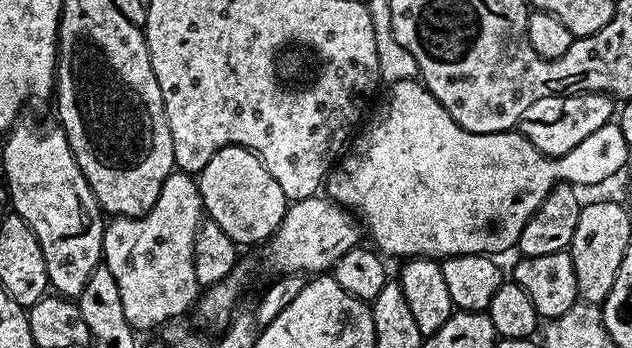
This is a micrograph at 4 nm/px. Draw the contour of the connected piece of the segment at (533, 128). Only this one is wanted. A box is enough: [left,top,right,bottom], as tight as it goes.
[518,93,613,157]

